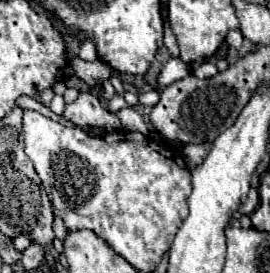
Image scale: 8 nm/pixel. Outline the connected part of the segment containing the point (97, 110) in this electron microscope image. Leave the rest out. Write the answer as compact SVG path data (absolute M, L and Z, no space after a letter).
M80 93L80 97L74 103L68 103L64 107L62 117L78 127L96 127L96 129L106 129L108 133L122 131L118 117L106 111L100 99L92 93Z

